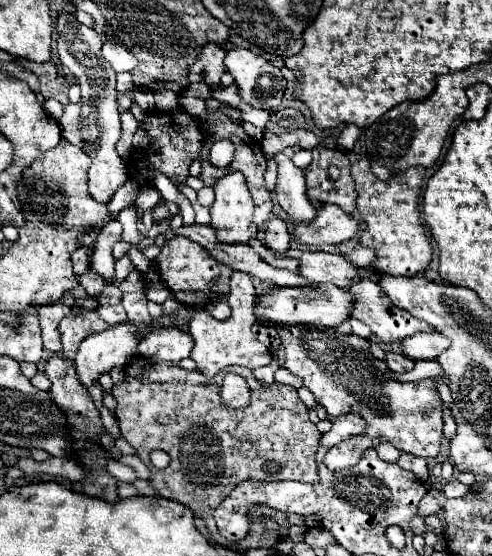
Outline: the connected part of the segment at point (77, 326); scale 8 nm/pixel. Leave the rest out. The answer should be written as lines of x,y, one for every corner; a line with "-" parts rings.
87,312
87,314
69,314
61,320
59,324
59,334
61,334
61,344
63,344
63,354
65,358
73,358
81,340
93,332
101,332
105,330
105,322
95,314
95,312

